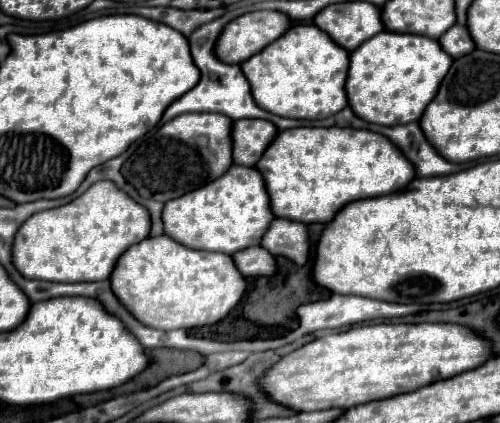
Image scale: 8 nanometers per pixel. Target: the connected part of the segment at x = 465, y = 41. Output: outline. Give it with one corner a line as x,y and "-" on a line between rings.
452,26
440,40
440,46
444,48
444,52
448,52
452,58
460,58
460,56
466,56
468,52
476,50
476,44
468,32
466,26

